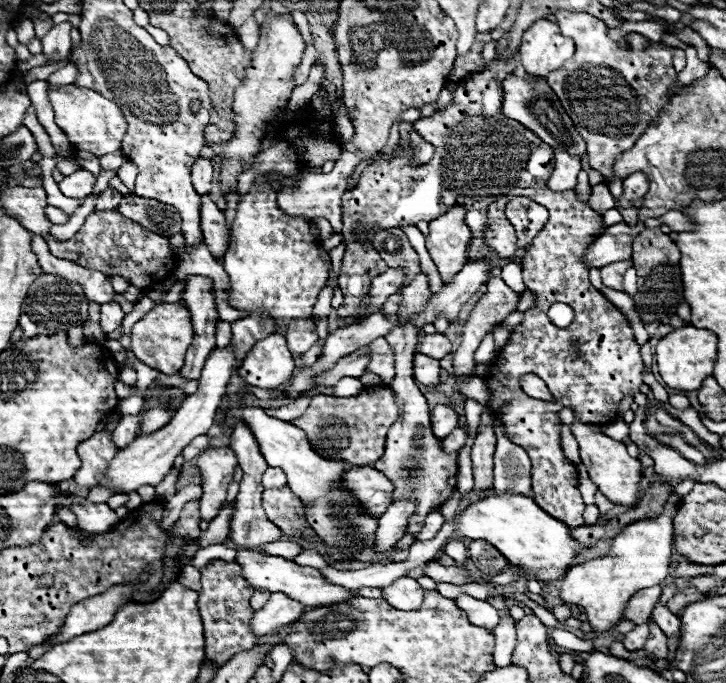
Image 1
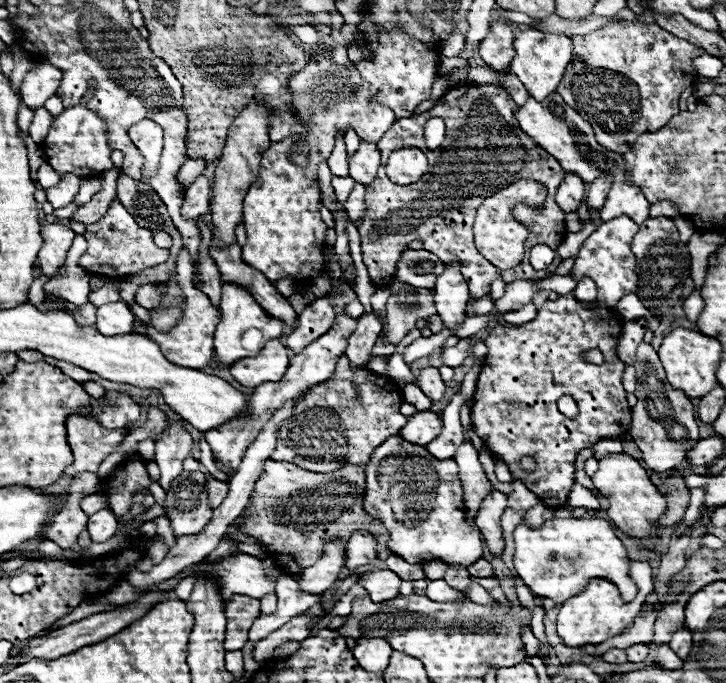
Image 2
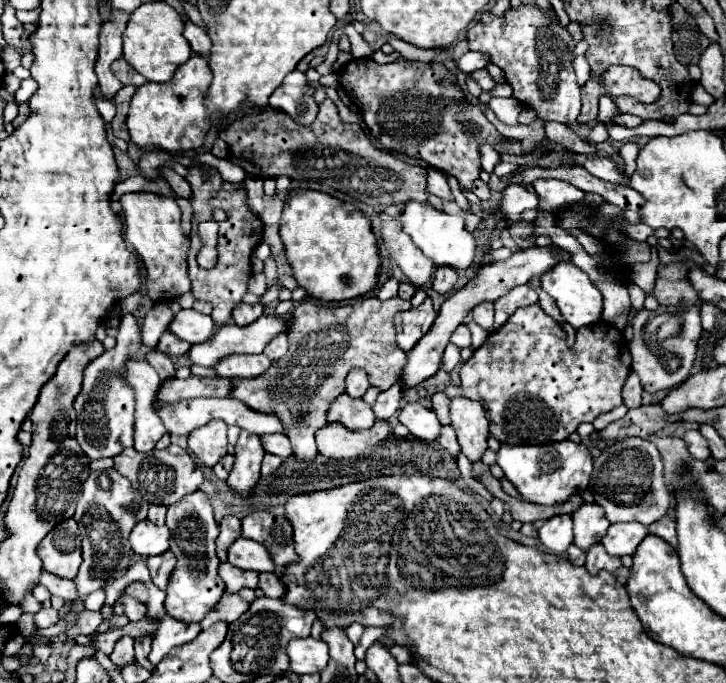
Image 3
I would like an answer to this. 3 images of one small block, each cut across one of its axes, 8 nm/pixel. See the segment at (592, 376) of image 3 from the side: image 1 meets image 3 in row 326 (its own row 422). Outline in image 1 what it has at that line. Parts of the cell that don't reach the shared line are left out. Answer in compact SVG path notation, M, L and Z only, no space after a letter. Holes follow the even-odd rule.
M512 188L510 194L496 198L488 206L488 226L484 232L485 244L491 247L492 252L496 252L498 258L512 258L517 250L517 236L514 234L514 228L504 216L504 206L514 196L528 196L528 198L536 200L538 204L546 206L548 212L550 212L550 220L548 220L544 232L532 240L530 250L528 250L526 258L522 260L524 284L526 284L526 288L530 288L538 296L536 308L530 308L530 310L524 312L524 322L514 328L514 332L510 334L510 340L500 350L500 356L490 362L492 370L488 370L488 374L484 376L486 386L490 390L490 404L488 406L490 406L490 412L494 414L494 418L504 424L504 432L510 438L510 442L522 446L528 452L530 460L532 460L534 500L540 504L542 510L546 510L550 516L564 522L568 528L578 528L578 526L584 524L584 520L582 520L584 502L582 502L582 496L578 492L578 474L574 470L574 464L570 460L564 460L562 438L560 438L562 422L558 418L558 412L562 408L572 408L572 412L578 414L578 418L582 422L588 422L588 424L614 424L618 420L620 400L626 394L640 392L644 362L642 362L642 356L640 356L640 346L634 342L634 334L632 334L632 328L630 328L628 320L624 318L624 314L610 300L606 300L602 296L600 290L596 290L590 284L588 268L582 264L584 250L594 242L596 232L602 228L602 216L592 212L592 208L586 202L580 202L576 198L574 190L552 192L548 188ZM554 302L564 302L564 304L572 306L574 320L572 320L570 326L558 328L548 320L548 308ZM526 372L534 372L536 376L540 376L546 382L546 386L552 394L552 400L542 402L542 400L530 398L522 392L518 380Z

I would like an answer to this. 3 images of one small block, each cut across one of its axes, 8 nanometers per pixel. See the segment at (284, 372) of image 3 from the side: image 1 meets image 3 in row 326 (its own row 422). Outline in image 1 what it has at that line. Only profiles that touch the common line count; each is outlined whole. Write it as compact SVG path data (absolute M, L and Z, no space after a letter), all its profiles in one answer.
M390 386L364 388L362 394L352 398L334 398L316 394L308 410L292 420L294 426L306 432L312 450L328 460L344 460L350 466L370 466L384 454L384 440L388 428L398 420L398 406Z

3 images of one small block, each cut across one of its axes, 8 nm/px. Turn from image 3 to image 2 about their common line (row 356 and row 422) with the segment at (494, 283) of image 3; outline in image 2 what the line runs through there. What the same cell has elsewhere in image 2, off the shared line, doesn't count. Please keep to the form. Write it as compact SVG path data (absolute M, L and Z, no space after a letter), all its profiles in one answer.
M430 410L426 412L416 412L414 416L408 418L406 426L400 428L400 436L416 446L426 446L436 438L442 430L442 418Z

